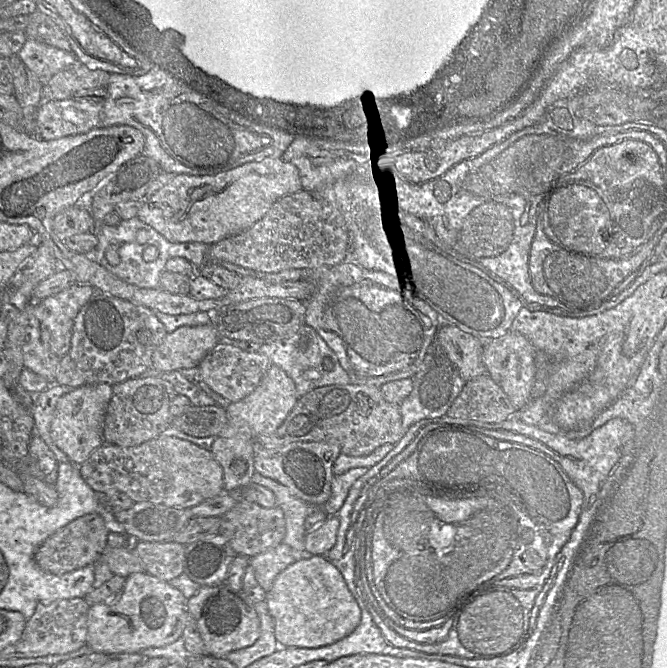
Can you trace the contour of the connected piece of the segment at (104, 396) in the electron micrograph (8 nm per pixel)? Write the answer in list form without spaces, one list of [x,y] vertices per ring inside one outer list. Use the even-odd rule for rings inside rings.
[[[106,383],[84,385],[65,394],[57,402],[51,423],[52,440],[70,462],[78,467],[104,442],[104,420],[113,386]]]

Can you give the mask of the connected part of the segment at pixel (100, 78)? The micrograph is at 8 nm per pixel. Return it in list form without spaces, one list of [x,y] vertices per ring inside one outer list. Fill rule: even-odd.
[[[76,64],[55,74],[42,88],[42,100],[65,100],[84,89],[106,88],[110,73]]]

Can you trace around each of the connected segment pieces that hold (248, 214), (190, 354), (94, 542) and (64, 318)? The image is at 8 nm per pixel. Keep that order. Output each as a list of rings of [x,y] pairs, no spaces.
[[[265,158],[216,175],[178,174],[144,202],[137,217],[170,242],[214,244],[250,228],[279,198],[301,189],[296,166],[281,158]]]
[[[211,323],[181,326],[166,334],[152,355],[152,366],[163,372],[194,368],[218,341],[217,330]]]
[[[93,513],[84,515],[48,537],[35,552],[34,561],[41,570],[54,575],[62,575],[93,565],[100,560],[107,546],[108,532],[101,515]]]
[[[75,283],[58,294],[34,302],[41,338],[58,357],[70,350],[75,318],[95,292],[90,285]]]

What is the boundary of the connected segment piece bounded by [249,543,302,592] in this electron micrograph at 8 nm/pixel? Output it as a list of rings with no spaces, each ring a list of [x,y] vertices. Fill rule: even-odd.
[[[280,543],[277,546],[249,558],[258,584],[268,592],[276,576],[290,564],[302,558],[290,546]]]

